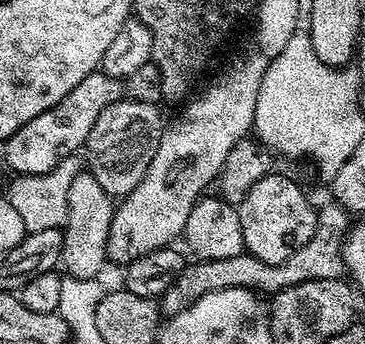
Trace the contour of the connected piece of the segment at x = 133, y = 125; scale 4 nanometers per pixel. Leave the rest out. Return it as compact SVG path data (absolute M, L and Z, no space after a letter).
M123 96L119 102L108 104L108 108L100 112L96 124L92 124L84 155L90 161L89 173L94 175L104 192L112 196L131 194L148 172L148 164L152 164L152 156L156 156L164 129L162 114L158 109L155 104L144 104Z

